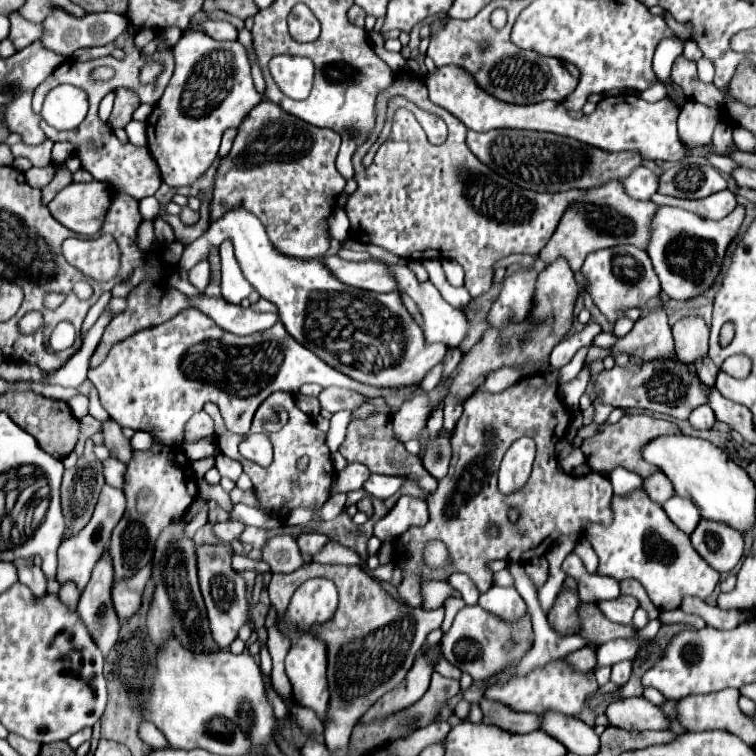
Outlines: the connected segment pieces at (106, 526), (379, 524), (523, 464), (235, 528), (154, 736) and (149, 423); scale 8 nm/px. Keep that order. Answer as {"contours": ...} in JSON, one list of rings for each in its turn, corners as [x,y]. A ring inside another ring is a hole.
{"contours":[[[[109,485],[103,487],[101,495],[99,495],[99,501],[97,501],[97,507],[95,507],[95,513],[91,517],[91,521],[73,537],[65,539],[59,547],[59,567],[57,567],[57,581],[63,585],[63,583],[75,583],[79,591],[83,591],[91,579],[91,573],[93,573],[93,567],[95,563],[103,557],[107,545],[109,545],[109,539],[111,539],[111,533],[115,529],[115,523],[119,523],[119,519],[123,517],[125,513],[125,495],[121,489],[113,489]]],[[[403,495],[393,505],[393,509],[379,521],[375,521],[373,535],[381,541],[393,541],[397,535],[401,535],[411,525],[425,525],[429,519],[427,515],[427,503],[419,497]]],[[[531,437],[517,439],[503,457],[499,469],[499,491],[509,495],[513,491],[519,491],[519,487],[523,489],[523,485],[529,481],[533,459],[535,459],[533,439]]],[[[227,519],[227,521],[223,521],[223,523],[215,523],[215,525],[213,525],[213,535],[215,535],[217,539],[229,543],[229,541],[233,541],[233,539],[237,539],[237,537],[241,535],[243,527],[245,527],[245,525],[243,525],[241,521]]],[[[149,721],[141,723],[139,735],[141,735],[141,739],[143,739],[145,743],[149,743],[153,749],[167,749],[167,747],[169,747],[169,743],[167,743],[167,739],[163,737],[163,733],[161,733],[153,723],[149,723]]],[[[197,309],[181,311],[167,323],[143,329],[115,345],[107,359],[89,371],[89,381],[99,389],[101,405],[111,419],[121,427],[147,431],[163,445],[181,445],[187,421],[209,401],[219,405],[228,430],[247,435],[257,407],[277,389],[297,393],[303,383],[317,383],[321,387],[339,385],[359,391],[365,397],[385,399],[407,397],[421,389],[419,383],[381,389],[359,383],[329,367],[313,351],[291,339],[281,321],[267,331],[239,337],[221,329],[211,317]],[[223,375],[227,375],[229,393],[225,391]]]]}

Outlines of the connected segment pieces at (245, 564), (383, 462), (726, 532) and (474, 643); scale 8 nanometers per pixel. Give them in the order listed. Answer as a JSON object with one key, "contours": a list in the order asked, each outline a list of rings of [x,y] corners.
{"contours":[[[[234,553],[232,556],[232,567],[237,572],[245,570],[254,570],[259,566],[259,562],[250,559],[247,556]]],[[[385,405],[383,409],[379,409],[377,413],[373,413],[369,419],[353,419],[347,427],[347,437],[343,441],[343,445],[339,447],[339,453],[349,461],[349,463],[363,463],[369,467],[371,473],[379,473],[379,475],[397,475],[407,477],[417,481],[427,493],[435,491],[437,487],[437,479],[433,475],[429,475],[429,471],[423,467],[421,457],[407,453],[405,445],[399,443],[393,437],[393,429],[391,429],[391,407]]],[[[701,519],[691,533],[695,551],[719,573],[731,573],[743,557],[743,535],[725,523]]],[[[463,607],[449,629],[449,633],[441,639],[443,655],[451,665],[457,665],[461,671],[469,673],[473,681],[489,679],[491,675],[507,669],[509,665],[521,661],[533,647],[533,625],[531,625],[531,613],[525,611],[525,615],[513,623],[507,619],[501,619],[499,615],[493,615],[481,607]]]]}

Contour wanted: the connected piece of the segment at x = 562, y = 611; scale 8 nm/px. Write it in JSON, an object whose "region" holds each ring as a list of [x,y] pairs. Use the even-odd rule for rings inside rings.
{"region":[[[561,591],[557,595],[555,605],[549,611],[549,623],[561,635],[573,635],[573,633],[577,633],[577,629],[579,629],[579,619],[577,619],[577,613],[575,613],[577,605],[579,605],[577,593],[573,593],[573,591]]]}

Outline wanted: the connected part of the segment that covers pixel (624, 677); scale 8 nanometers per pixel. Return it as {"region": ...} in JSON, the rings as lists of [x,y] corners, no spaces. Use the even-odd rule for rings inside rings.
{"region":[[[621,661],[621,663],[615,663],[615,665],[613,665],[611,681],[613,681],[617,687],[623,687],[623,685],[629,681],[629,675],[631,675],[631,661]]]}

